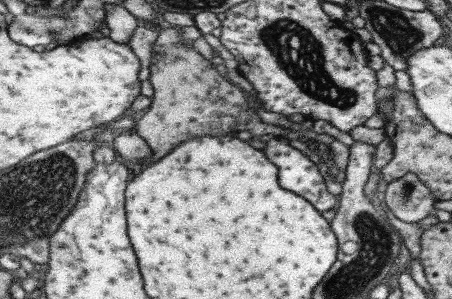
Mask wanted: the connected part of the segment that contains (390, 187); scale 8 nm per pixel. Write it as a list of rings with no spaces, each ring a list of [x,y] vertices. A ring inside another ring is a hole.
[[[413,173],[402,175],[402,178],[388,183],[381,200],[396,219],[406,223],[416,223],[424,219],[434,211],[436,201],[430,189]]]

